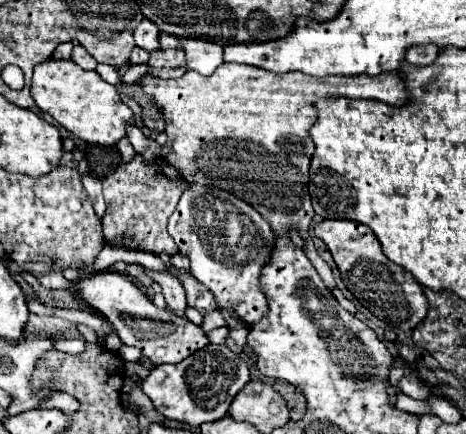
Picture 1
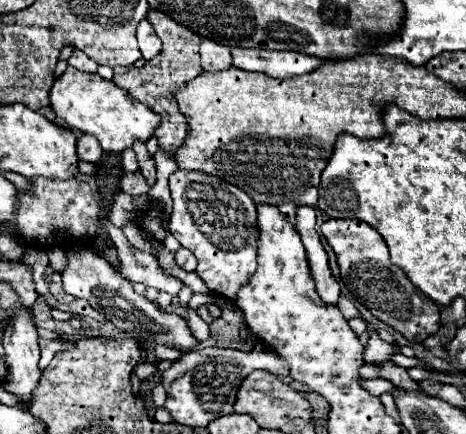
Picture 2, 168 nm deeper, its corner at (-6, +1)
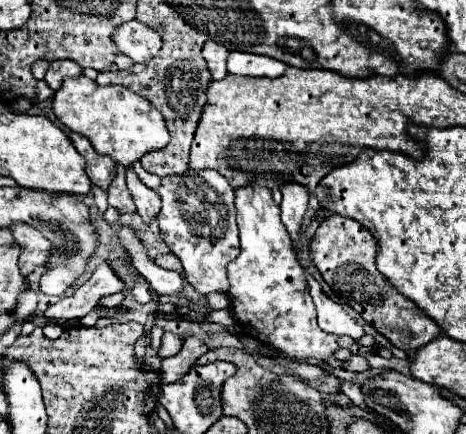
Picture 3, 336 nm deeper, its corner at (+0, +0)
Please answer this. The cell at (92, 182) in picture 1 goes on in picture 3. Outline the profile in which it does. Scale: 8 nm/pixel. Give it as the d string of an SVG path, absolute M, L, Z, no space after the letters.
M102 262L84 286L80 286L72 296L66 296L58 304L50 306L46 310L46 318L60 322L84 318L94 306L98 306L100 298L120 290L124 290L124 284L114 274L114 270L106 262Z

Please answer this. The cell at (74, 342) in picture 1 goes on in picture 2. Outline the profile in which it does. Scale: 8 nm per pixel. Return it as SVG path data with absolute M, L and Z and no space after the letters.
M40 338L40 363L38 363L38 367L44 371L46 367L48 367L48 363L50 363L50 359L54 357L54 353L56 351L64 351L64 349L72 349L72 347L76 347L76 341L72 341L72 339L42 339Z

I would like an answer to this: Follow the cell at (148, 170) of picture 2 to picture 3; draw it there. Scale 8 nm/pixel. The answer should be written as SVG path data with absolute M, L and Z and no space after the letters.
M126 168L126 180L128 180L128 188L132 192L132 198L136 202L136 208L138 208L138 214L140 214L144 226L150 226L156 220L158 210L160 210L158 194L154 190L150 190L148 186L144 186L132 168Z

